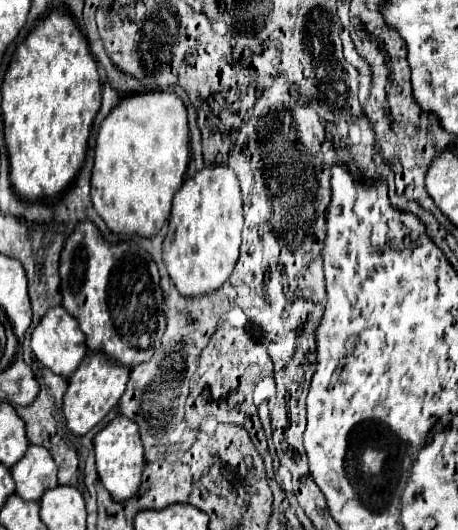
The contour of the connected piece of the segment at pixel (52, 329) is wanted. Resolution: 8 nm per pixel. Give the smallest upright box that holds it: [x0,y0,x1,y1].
[31,306,87,378]

